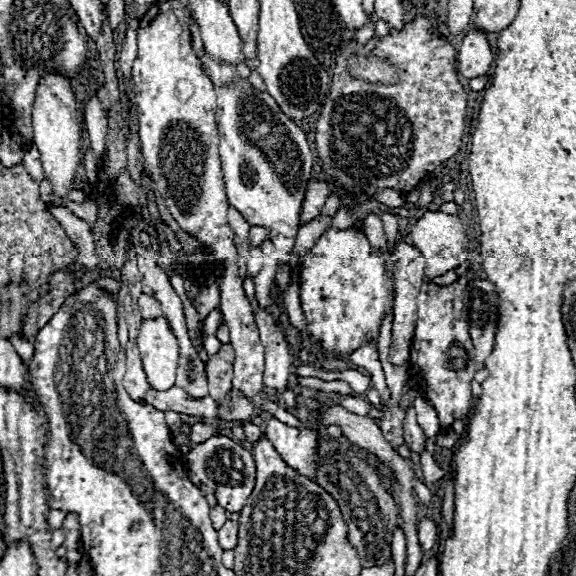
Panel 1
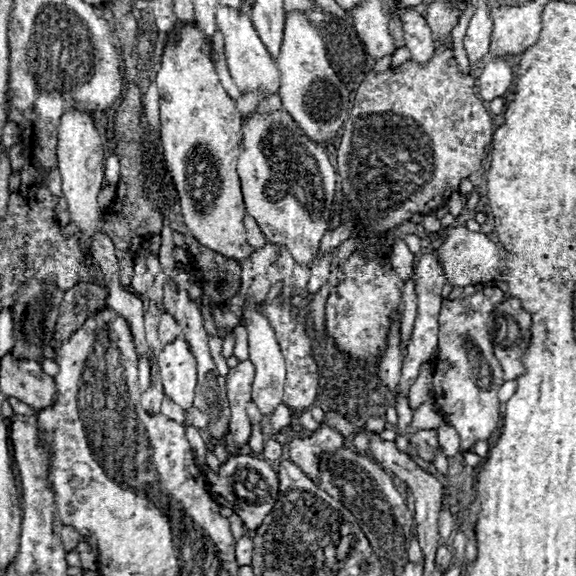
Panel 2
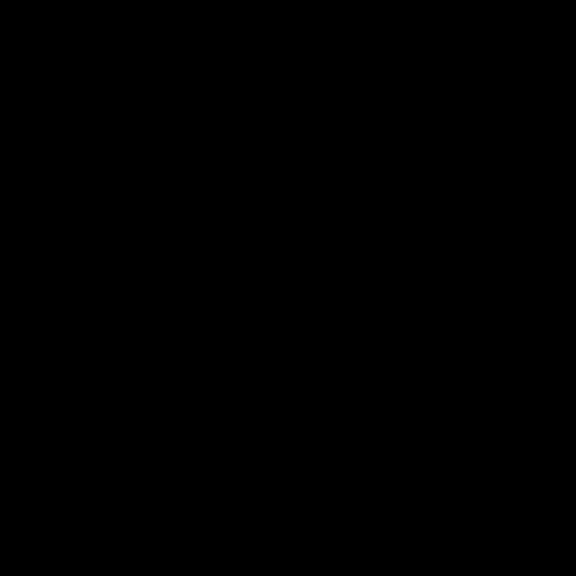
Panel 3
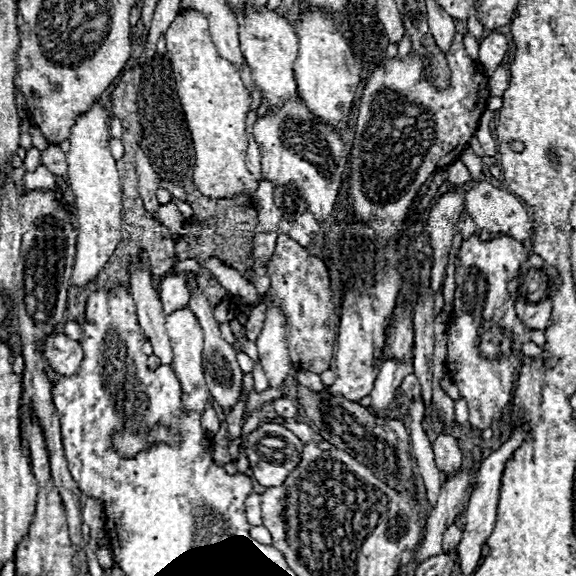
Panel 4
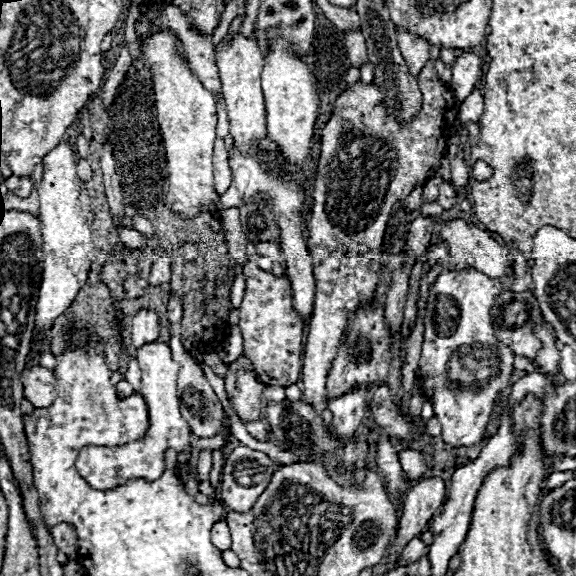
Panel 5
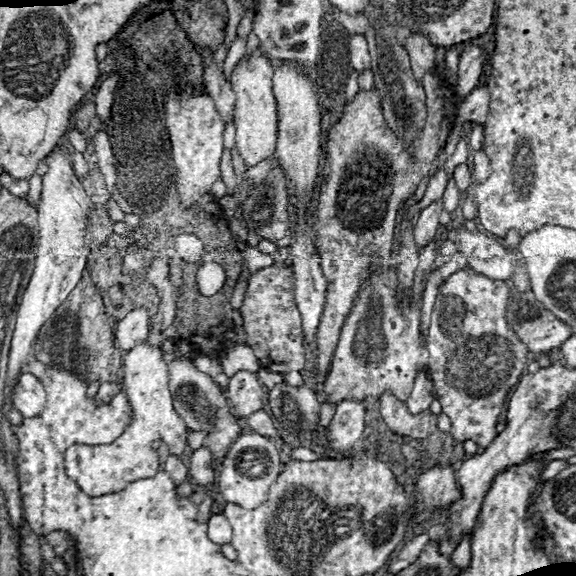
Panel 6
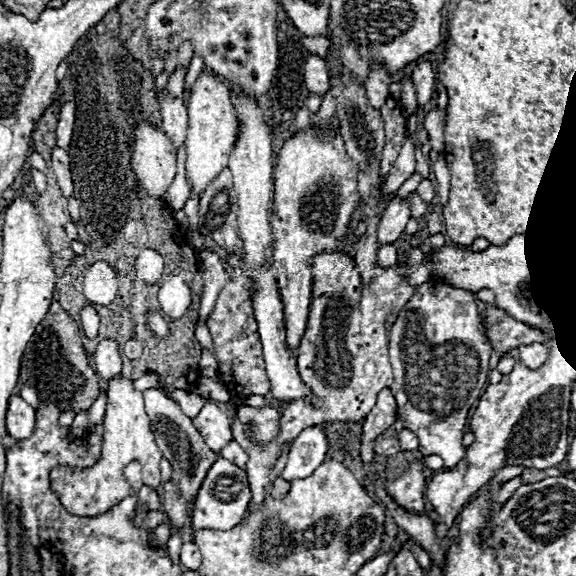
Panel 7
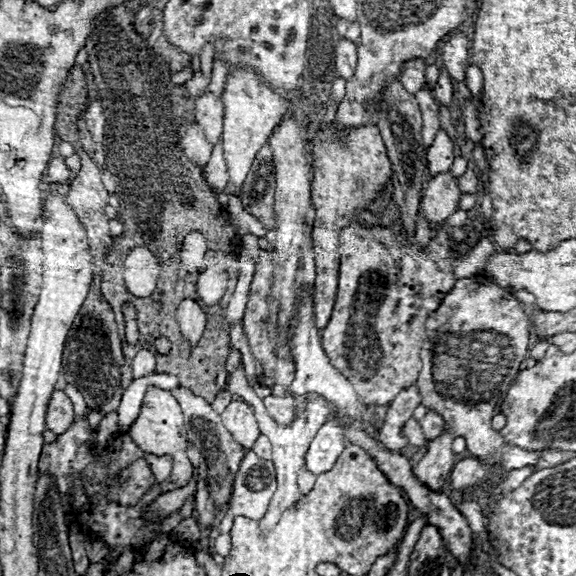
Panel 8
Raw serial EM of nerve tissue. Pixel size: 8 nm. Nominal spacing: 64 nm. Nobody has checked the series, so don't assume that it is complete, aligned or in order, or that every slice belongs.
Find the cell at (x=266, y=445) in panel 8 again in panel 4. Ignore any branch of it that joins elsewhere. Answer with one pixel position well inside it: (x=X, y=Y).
(x=286, y=409)

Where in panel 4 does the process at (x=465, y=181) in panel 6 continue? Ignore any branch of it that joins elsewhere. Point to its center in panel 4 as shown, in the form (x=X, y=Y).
(x=484, y=133)

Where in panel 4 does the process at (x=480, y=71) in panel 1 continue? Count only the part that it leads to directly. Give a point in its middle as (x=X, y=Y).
(x=492, y=50)

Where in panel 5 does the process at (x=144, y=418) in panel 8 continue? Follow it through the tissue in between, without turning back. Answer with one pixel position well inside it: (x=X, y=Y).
(x=105, y=468)

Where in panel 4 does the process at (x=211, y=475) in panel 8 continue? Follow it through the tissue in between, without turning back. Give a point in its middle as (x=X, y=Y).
(x=224, y=376)

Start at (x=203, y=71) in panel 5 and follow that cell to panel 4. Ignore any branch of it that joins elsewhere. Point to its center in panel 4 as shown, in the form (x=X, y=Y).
(x=223, y=25)

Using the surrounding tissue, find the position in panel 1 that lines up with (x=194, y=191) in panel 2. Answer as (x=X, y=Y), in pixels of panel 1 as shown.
(x=172, y=174)

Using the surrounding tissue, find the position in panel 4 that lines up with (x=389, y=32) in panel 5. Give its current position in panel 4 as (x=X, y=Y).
(x=423, y=14)

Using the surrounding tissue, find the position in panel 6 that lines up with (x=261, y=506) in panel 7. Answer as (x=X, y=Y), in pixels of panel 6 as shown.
(x=292, y=487)

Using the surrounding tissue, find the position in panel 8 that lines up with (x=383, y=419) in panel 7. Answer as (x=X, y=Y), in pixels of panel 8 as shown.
(x=406, y=405)

